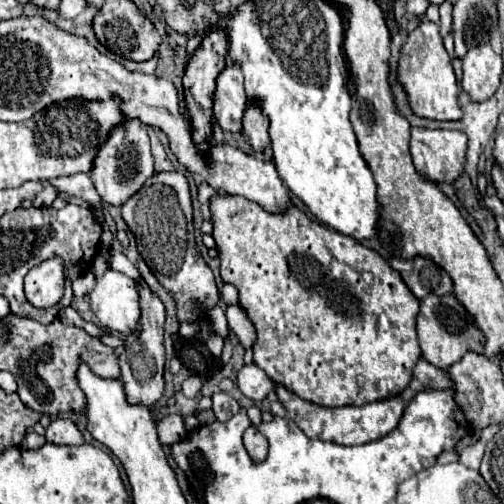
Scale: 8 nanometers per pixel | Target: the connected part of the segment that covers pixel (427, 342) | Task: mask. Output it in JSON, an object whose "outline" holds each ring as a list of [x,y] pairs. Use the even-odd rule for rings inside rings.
{"outline":[[[427,294],[425,298],[419,300],[417,336],[419,336],[421,356],[441,370],[447,370],[451,364],[459,362],[459,358],[463,358],[463,354],[469,350],[483,352],[483,334],[475,330],[471,316],[467,314],[467,310],[463,310],[463,306],[453,294],[445,296]]]}

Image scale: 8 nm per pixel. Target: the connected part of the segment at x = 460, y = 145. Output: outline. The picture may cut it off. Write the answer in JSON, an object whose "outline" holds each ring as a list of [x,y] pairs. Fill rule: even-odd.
{"outline":[[[411,128],[411,156],[417,172],[429,182],[453,184],[465,168],[467,152],[467,134],[459,130],[423,130]]]}

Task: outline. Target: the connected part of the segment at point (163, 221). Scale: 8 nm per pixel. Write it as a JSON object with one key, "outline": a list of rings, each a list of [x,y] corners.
{"outline":[[[181,172],[153,174],[143,188],[123,206],[123,220],[135,234],[141,258],[147,262],[161,286],[177,304],[179,322],[195,322],[205,318],[205,310],[219,304],[221,294],[215,276],[203,260],[193,238],[193,214],[187,178]]]}

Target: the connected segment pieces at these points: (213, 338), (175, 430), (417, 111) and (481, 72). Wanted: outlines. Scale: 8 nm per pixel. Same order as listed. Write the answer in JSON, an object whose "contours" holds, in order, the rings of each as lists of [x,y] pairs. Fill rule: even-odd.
{"contours":[[[[212,333],[206,341],[206,346],[214,357],[219,357],[223,350],[224,340],[219,335]]],[[[165,416],[159,424],[157,424],[157,432],[159,432],[159,440],[163,446],[171,446],[179,440],[183,440],[187,436],[187,428],[183,422],[183,416]]],[[[423,20],[413,32],[407,34],[407,40],[399,52],[397,80],[403,86],[409,106],[415,116],[427,120],[459,120],[463,116],[457,96],[457,78],[451,68],[451,58],[443,48],[443,40],[439,36],[439,26],[431,20]]],[[[489,44],[471,48],[463,58],[461,86],[473,102],[485,102],[499,88],[501,72],[501,56],[495,54]]]]}

